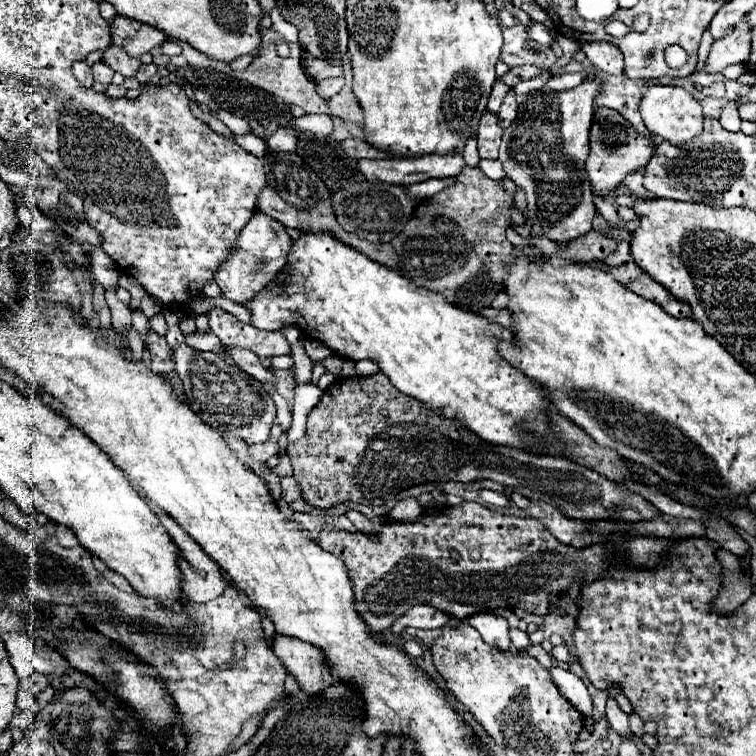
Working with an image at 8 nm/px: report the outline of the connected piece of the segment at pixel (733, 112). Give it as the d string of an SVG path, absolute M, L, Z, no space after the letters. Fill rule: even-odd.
M728 100L723 108L719 119L721 126L728 131L739 131L741 118L735 101Z

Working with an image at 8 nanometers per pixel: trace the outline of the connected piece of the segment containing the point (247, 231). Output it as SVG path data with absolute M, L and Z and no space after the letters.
M255 212L253 218L247 222L247 226L241 230L227 262L223 262L223 266L219 266L219 270L215 272L215 282L221 288L223 296L237 304L251 300L257 292L263 290L263 286L269 280L273 280L281 272L281 268L287 262L289 246L291 238L285 232L283 224L279 224L275 218L263 212Z

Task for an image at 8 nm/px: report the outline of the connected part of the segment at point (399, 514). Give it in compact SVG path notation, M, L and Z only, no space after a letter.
M407 498L401 500L388 516L391 520L399 520L399 522L415 522L415 518L421 516L421 506L415 498Z

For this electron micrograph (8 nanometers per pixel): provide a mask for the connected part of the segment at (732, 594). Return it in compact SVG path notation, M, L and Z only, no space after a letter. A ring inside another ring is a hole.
M719 550L717 558L723 564L725 586L715 600L715 610L719 610L721 614L727 614L737 610L753 594L753 582L751 582L750 570L741 568L737 556L733 556L727 550Z

